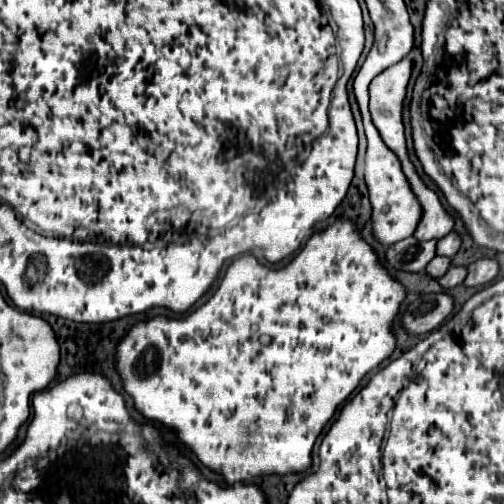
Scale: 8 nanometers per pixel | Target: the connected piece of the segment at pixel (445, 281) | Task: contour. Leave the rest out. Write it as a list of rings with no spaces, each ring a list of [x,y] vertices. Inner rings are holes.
[[[451,267],[443,277],[439,277],[439,285],[443,289],[453,289],[457,285],[463,283],[463,275],[467,275],[467,269],[465,267]]]

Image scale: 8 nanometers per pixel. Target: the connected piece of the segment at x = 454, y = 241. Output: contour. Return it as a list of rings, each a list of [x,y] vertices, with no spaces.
[[[451,231],[449,235],[445,235],[443,239],[437,241],[437,255],[443,255],[443,257],[453,257],[457,251],[459,251],[459,245],[461,245],[461,239],[455,231]]]

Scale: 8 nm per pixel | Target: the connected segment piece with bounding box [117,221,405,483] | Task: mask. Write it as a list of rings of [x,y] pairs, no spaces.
[[[337,221],[329,229],[311,235],[307,245],[301,249],[301,253],[283,269],[269,269],[261,265],[253,255],[243,255],[235,259],[225,277],[221,279],[217,291],[211,295],[211,299],[195,309],[191,315],[181,317],[153,317],[145,323],[137,323],[129,335],[125,335],[117,347],[117,371],[123,377],[125,391],[133,397],[135,409],[141,411],[147,419],[159,421],[167,427],[171,427],[177,437],[199,457],[203,465],[207,465],[211,471],[223,475],[227,483],[245,481],[257,475],[269,475],[269,473],[293,473],[293,471],[305,471],[311,467],[311,449],[327,425],[327,421],[333,417],[337,407],[353,393],[353,389],[359,385],[359,381],[377,367],[383,359],[387,359],[395,349],[395,337],[391,333],[391,321],[399,313],[399,305],[403,301],[403,285],[399,285],[387,269],[379,263],[377,253],[361,239],[357,227],[351,221]]]

